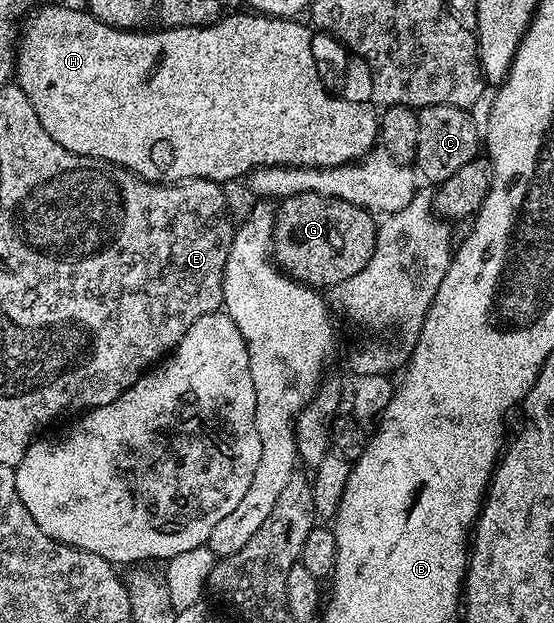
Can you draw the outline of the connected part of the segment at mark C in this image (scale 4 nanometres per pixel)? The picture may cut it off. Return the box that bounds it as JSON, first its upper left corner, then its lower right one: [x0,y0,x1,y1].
[416,104,481,185]

